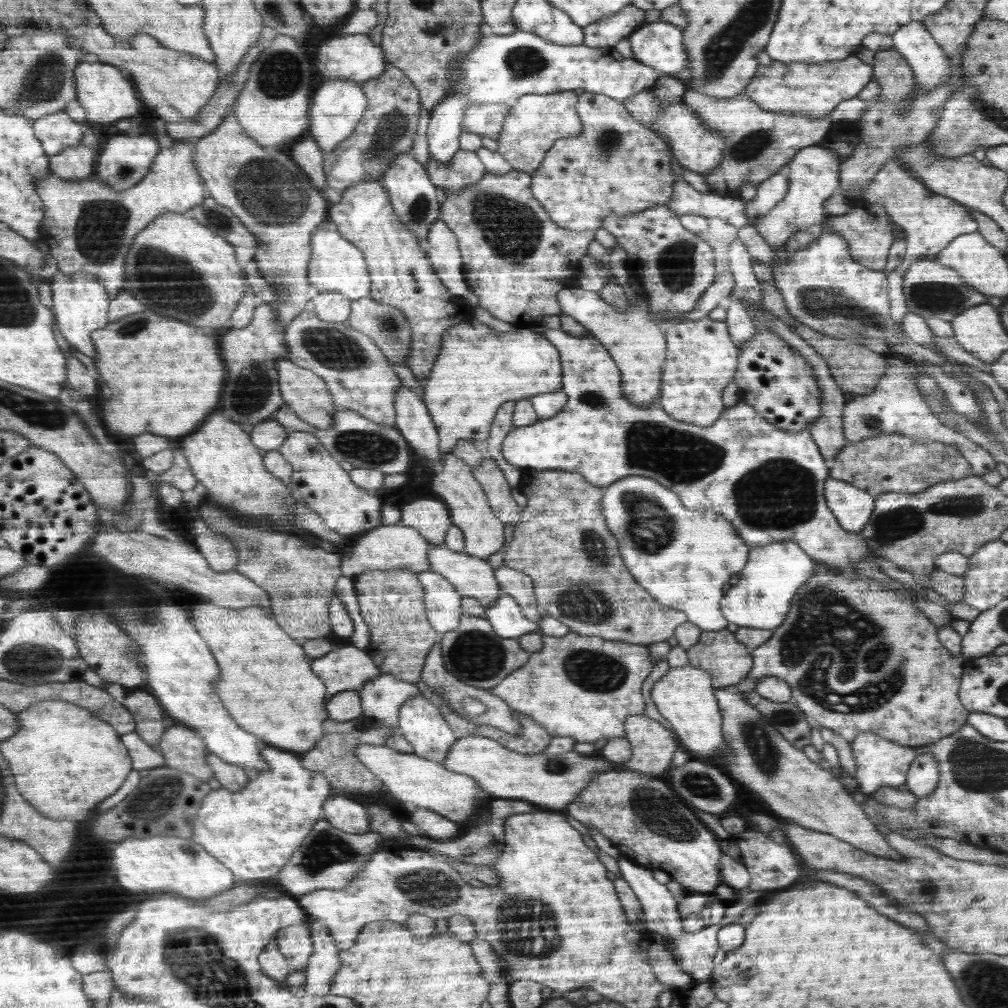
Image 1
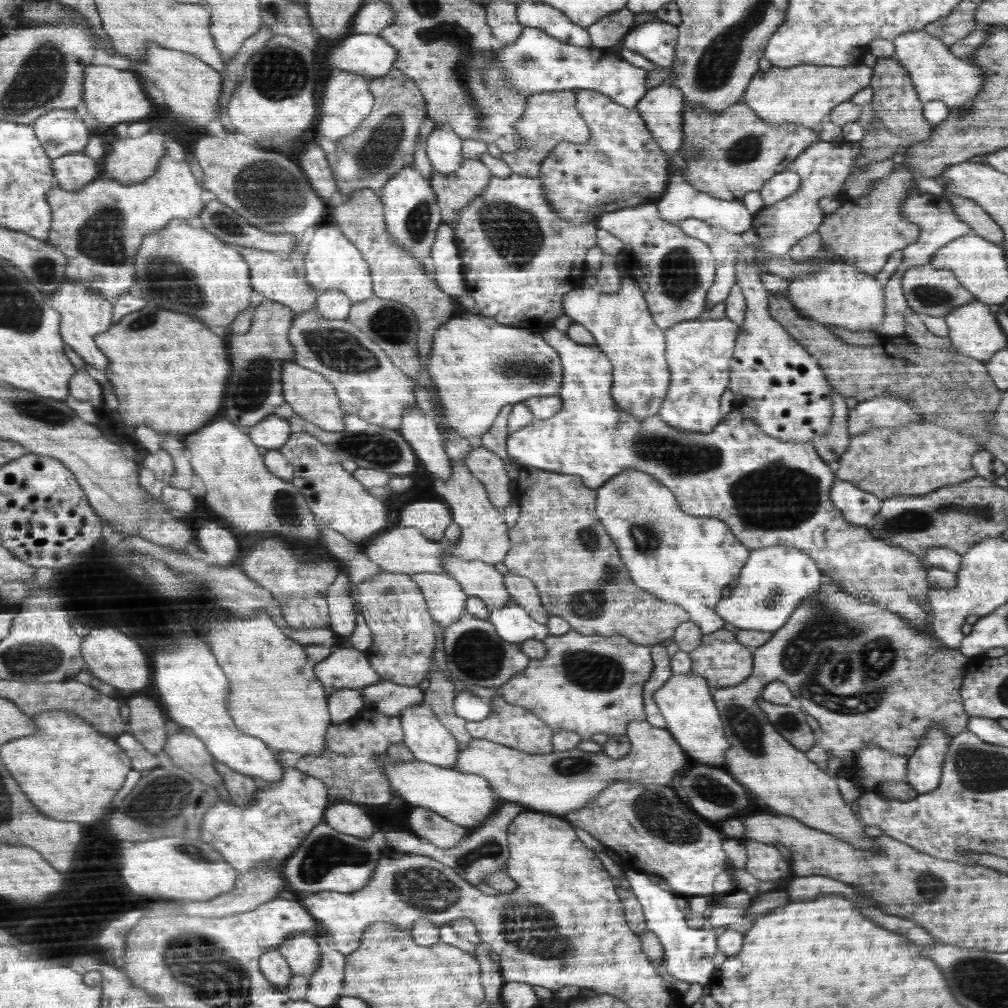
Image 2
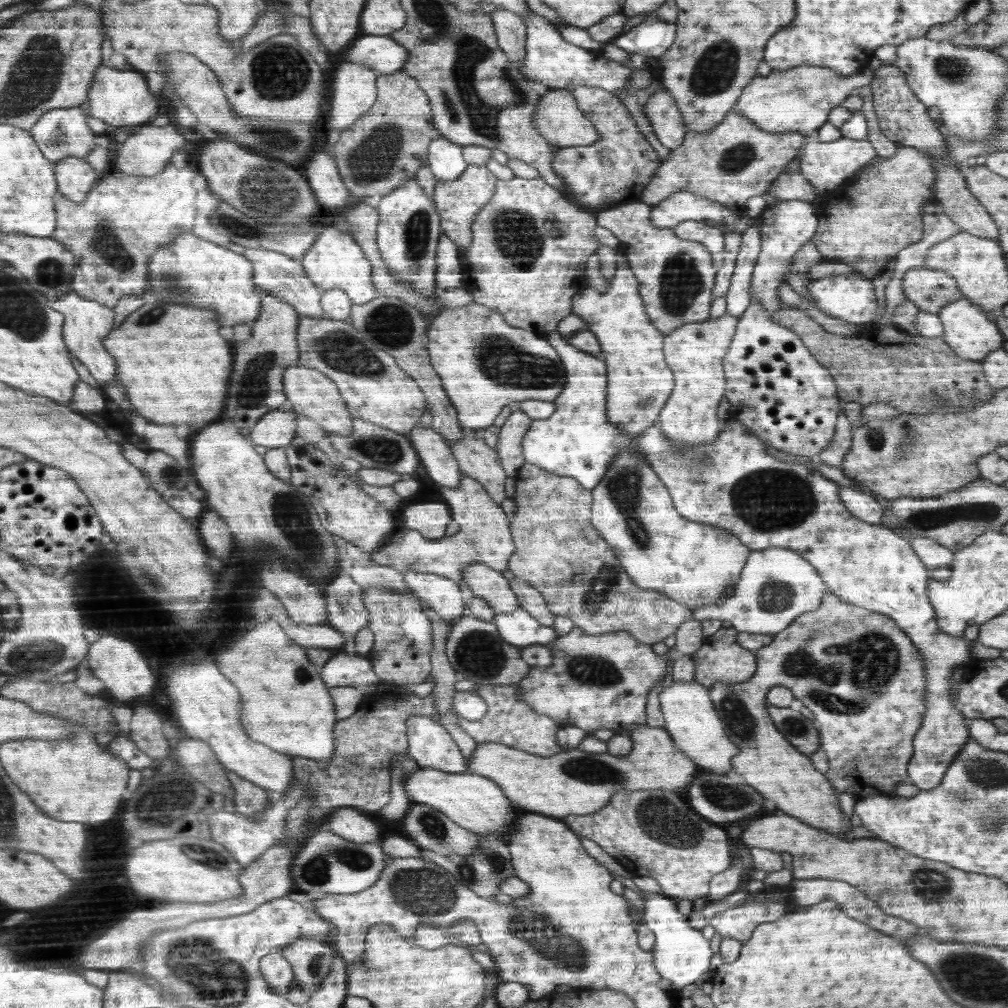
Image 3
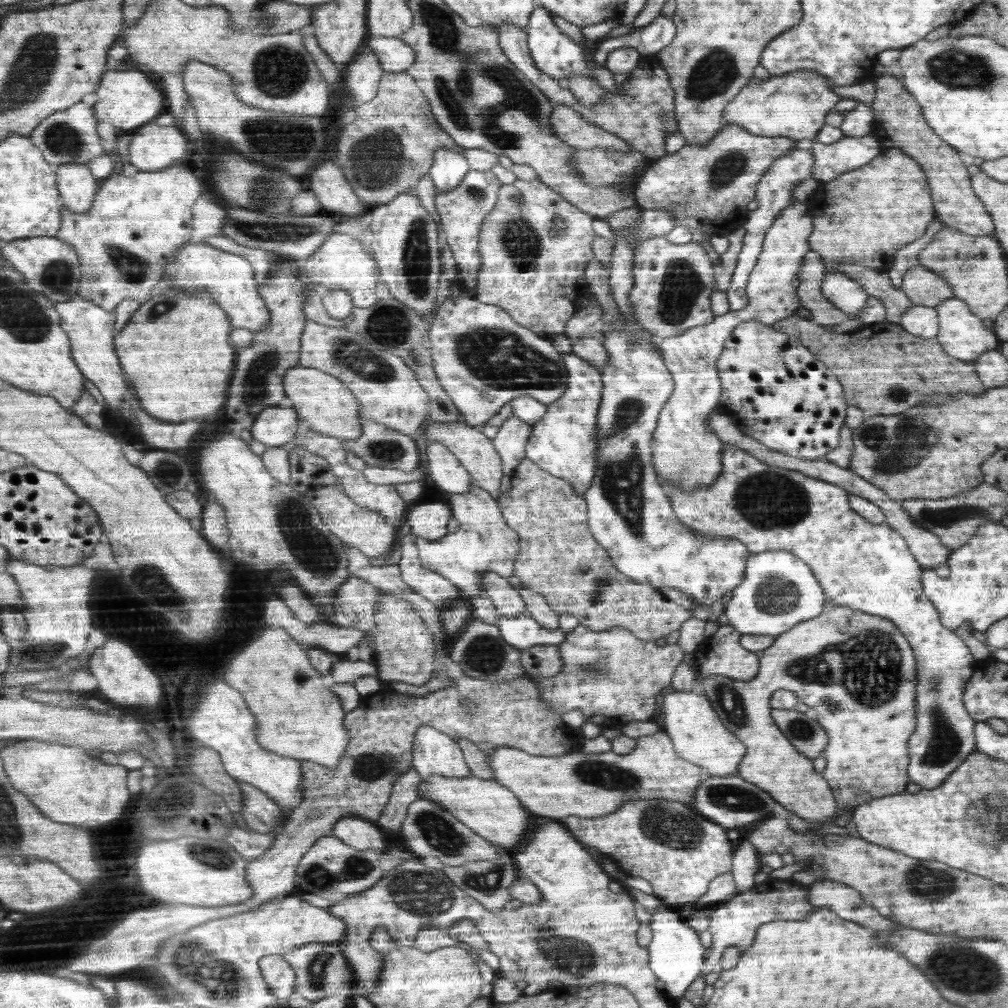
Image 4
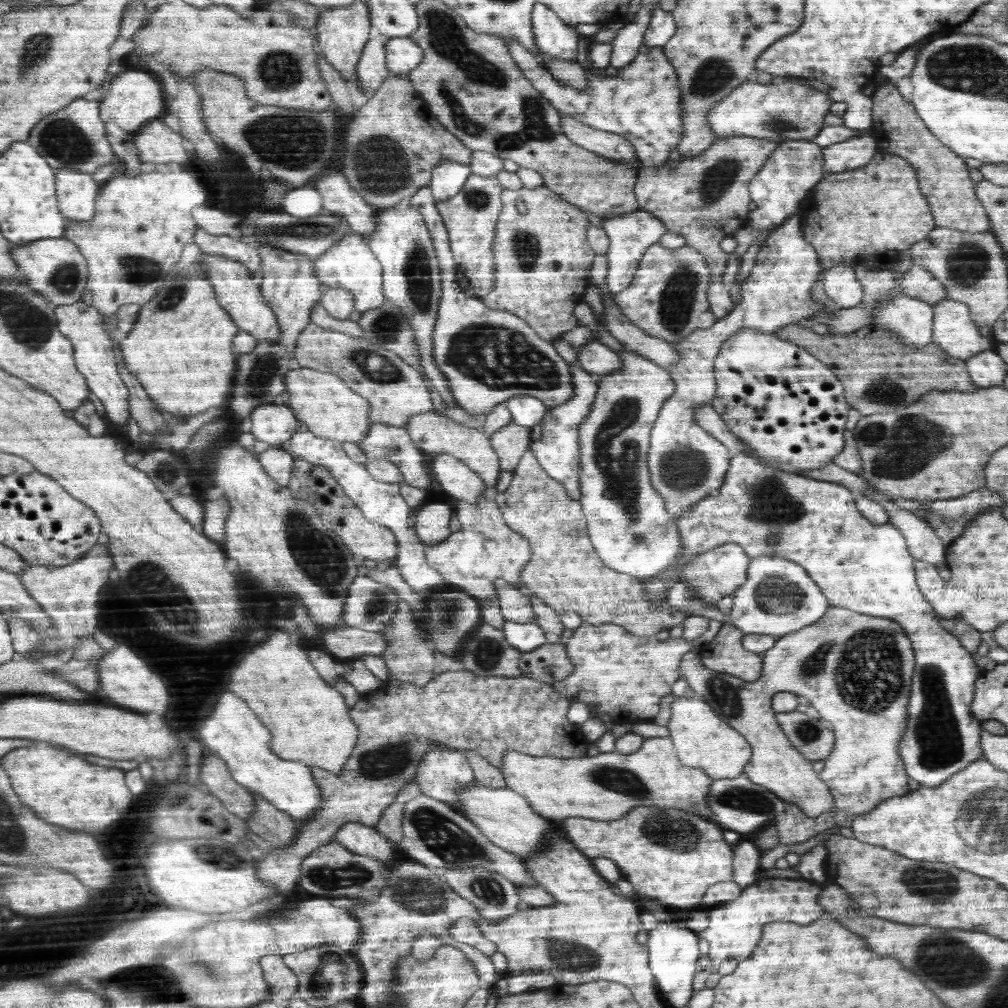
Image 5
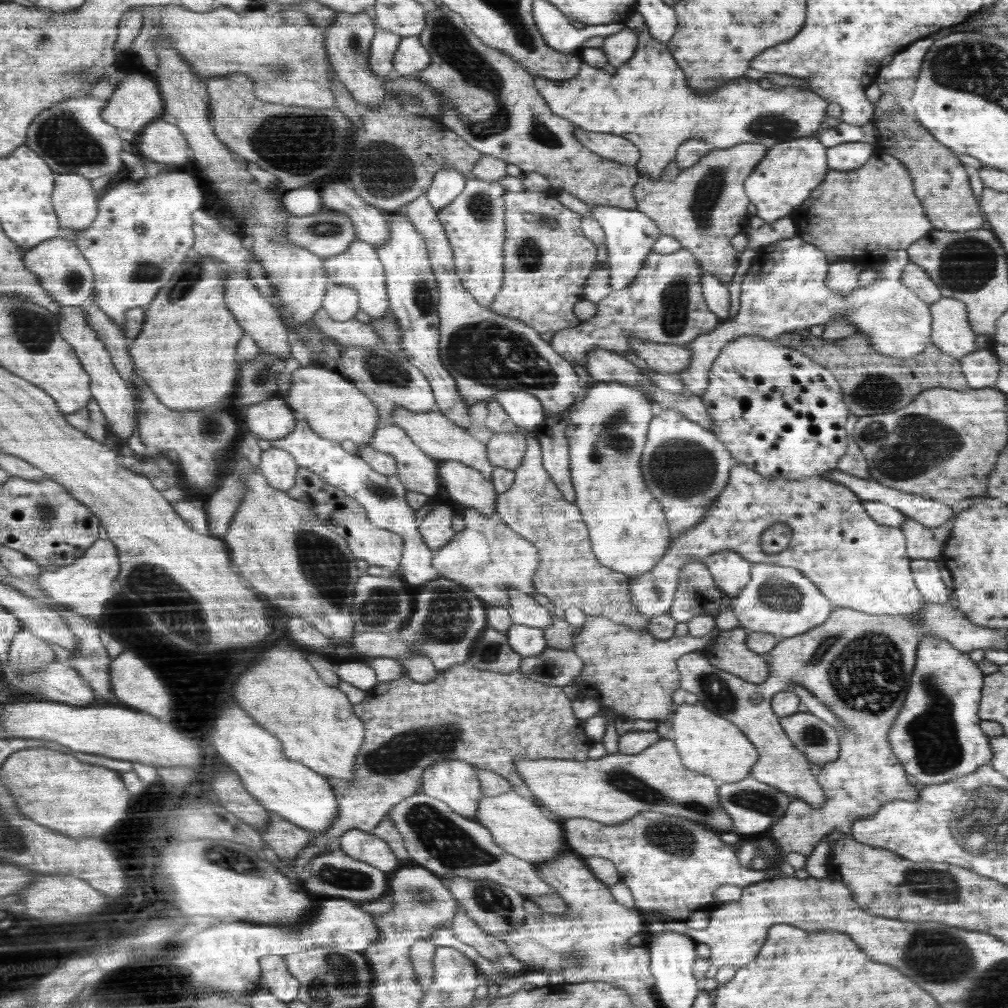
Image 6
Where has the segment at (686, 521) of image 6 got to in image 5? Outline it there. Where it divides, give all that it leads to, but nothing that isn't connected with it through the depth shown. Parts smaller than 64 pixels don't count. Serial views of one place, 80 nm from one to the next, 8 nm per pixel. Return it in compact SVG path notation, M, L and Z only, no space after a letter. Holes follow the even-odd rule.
M790 215L760 246L754 266L743 282L741 301L728 316L720 318L710 329L690 334L686 340L670 342L679 354L679 363L668 368L676 382L676 390L663 405L651 429L647 466L651 471L651 485L659 491L677 522L680 516L691 512L692 505L719 492L733 461L729 447L704 430L695 417L697 406L710 404L715 397L718 388L715 358L728 338L740 330L776 334L784 326L806 324L817 312L824 313L823 304L811 297L812 285L824 270L816 248L804 240L798 216Z

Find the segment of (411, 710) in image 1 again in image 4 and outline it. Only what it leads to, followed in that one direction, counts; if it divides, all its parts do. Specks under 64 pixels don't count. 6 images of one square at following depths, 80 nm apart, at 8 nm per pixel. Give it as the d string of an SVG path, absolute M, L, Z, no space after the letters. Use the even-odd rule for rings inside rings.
M430 726L419 728L412 747L414 756L412 764L420 775L422 783L432 775L456 778L466 778L470 775L470 767L463 757L459 743L436 728Z

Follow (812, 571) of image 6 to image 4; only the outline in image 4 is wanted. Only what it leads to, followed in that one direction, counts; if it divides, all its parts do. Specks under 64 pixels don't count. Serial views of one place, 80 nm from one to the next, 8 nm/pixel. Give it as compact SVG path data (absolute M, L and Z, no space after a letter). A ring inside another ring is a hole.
M723 443L721 450L720 463L724 464L722 473L709 487L699 488L695 491L687 493L674 485L667 487L670 495L671 505L674 507L676 516L684 523L684 526L689 526L693 531L700 533L710 538L733 538L746 544L747 549L752 553L763 553L764 551L788 551L807 562L815 577L819 579L821 587L827 592L828 598L832 603L840 606L847 606L854 610L861 610L868 614L875 614L888 618L899 630L906 636L908 642L912 646L912 651L915 653L915 659L918 663L918 670L916 670L916 727L914 733L909 739L909 755L911 756L910 765L907 773L910 775L910 781L914 782L921 788L930 790L942 785L952 773L962 764L963 760L976 749L975 742L975 728L976 720L967 713L966 704L964 704L964 690L967 689L968 680L972 678L975 673L974 664L976 662L975 656L971 654L970 647L955 633L955 631L948 630L939 618L939 611L934 603L927 597L923 590L923 566L912 554L910 547L907 545L906 539L894 527L891 527L886 522L884 524L876 524L868 522L868 519L863 515L858 514L851 509L850 494L843 487L836 486L835 483L826 482L824 479L812 478L811 476L802 474L800 471L784 470L778 466L768 466L768 463L760 462L760 459L754 458L748 451L740 447L733 447L727 443Z

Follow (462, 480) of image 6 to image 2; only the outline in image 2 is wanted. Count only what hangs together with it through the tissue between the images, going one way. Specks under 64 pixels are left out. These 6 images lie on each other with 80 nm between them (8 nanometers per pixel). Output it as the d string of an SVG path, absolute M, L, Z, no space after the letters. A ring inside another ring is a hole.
M419 407L403 410L402 428L398 430L411 443L420 461L436 479L447 479L452 474L454 460L447 456L440 428L436 420Z

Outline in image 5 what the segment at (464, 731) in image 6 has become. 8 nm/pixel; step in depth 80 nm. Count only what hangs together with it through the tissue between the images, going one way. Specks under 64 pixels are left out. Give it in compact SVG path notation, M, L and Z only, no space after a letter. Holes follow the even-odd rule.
M462 668L462 670L458 670L458 672L437 672L435 678L422 687L418 687L412 682L398 683L400 683L400 686L398 687L390 687L386 684L372 693L364 693L363 698L360 698L360 701L350 708L350 718L355 720L356 727L359 728L360 734L358 744L355 746L355 750L351 754L348 762L346 762L346 768L344 768L342 773L334 774L324 770L323 768L311 767L312 773L314 773L315 782L318 782L318 785L322 787L324 796L324 804L319 807L319 812L315 814L315 817L311 818L311 821L303 823L298 822L299 825L297 826L296 836L287 847L284 847L283 849L276 849L272 847L272 851L270 853L258 855L259 878L261 878L261 880L265 880L265 882L271 882L271 885L275 886L275 890L279 890L279 892L284 894L291 893L294 886L299 882L302 862L304 862L308 854L314 853L320 845L326 845L330 841L334 840L336 834L338 834L338 830L340 830L342 826L349 822L355 822L374 828L374 826L378 824L380 817L383 816L384 812L395 804L399 798L399 794L403 790L403 786L407 785L410 781L416 780L419 762L423 760L424 755L426 755L426 751L430 749L432 745L442 745L443 747L456 749L464 753L472 751L477 752L492 766L495 766L500 770L503 765L502 762L504 760L504 756L506 756L506 752L512 751L524 752L524 754L529 755L532 754L533 757L576 758L586 756L586 748L588 748L589 741L586 740L586 736L583 732L580 732L580 725L572 723L568 718L571 702L569 702L567 696L556 691L556 688L552 688L552 686L545 682L536 681L535 679L527 678L523 675L518 677L484 677L483 675L474 675L471 671Z

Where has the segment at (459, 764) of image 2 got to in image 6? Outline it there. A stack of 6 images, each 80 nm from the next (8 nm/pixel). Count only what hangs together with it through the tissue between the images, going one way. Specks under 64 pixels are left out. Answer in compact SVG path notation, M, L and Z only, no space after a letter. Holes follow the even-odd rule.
M670 737L648 746L638 754L607 753L602 758L583 761L553 758L536 760L520 757L515 758L515 762L516 772L527 785L530 793L536 796L537 806L561 820L589 818L596 822L615 825L635 817L638 813L650 811L687 818L713 831L733 832L731 816L724 811L723 804L720 804L718 782L710 775L700 774L685 767L682 756Z

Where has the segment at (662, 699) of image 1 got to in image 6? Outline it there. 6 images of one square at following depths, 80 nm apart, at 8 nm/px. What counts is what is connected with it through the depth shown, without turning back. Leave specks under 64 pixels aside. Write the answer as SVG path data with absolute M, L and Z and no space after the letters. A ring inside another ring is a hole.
M682 704L670 716L670 740L682 756L683 765L700 774L710 775L719 785L744 780L759 760L751 740L723 716L704 708L702 704Z

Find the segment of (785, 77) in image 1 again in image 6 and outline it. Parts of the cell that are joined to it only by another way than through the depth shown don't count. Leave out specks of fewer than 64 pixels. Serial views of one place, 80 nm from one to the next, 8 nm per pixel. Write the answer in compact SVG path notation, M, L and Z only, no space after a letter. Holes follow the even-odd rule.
M636 12L631 16L630 20L626 22L626 26L630 27L632 31L636 31L638 33L637 47L634 56L628 62L619 66L616 69L616 73L613 75L609 75L600 67L593 67L589 64L582 63L581 68L579 69L579 74L574 78L569 78L568 81L555 81L552 79L542 78L538 75L533 76L535 86L538 87L539 93L543 95L550 105L550 109L557 115L568 119L571 123L574 123L575 126L582 127L584 130L620 135L626 138L626 140L633 142L640 151L639 161L635 164L640 174L640 180L642 180L642 175L646 175L648 180L660 180L662 177L665 177L667 174L666 168L674 161L679 146L688 139L700 139L712 143L714 149L735 147L740 143L760 143L770 148L772 145L778 144L779 142L810 137L817 135L820 132L819 128L821 122L825 119L827 114L827 99L813 93L812 91L804 90L804 88L800 89L792 86L784 86L784 88L780 88L780 90L777 87L764 89L758 85L756 80L752 80L744 76L743 78L732 80L729 84L721 86L721 88L717 88L717 90L715 90L715 92L711 92L711 94L697 94L697 92L693 92L693 90L687 85L686 74L683 73L682 67L680 67L675 61L675 57L671 53L667 43L658 42L655 38L652 38L652 35L648 32L648 27L646 26L645 21L646 19L643 15Z

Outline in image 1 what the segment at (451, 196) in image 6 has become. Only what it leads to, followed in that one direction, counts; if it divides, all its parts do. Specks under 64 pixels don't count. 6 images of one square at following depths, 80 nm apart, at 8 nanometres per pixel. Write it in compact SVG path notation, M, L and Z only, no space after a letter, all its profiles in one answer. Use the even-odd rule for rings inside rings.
M522 30L506 36L483 36L478 45L471 48L457 70L459 73L455 76L455 81L451 82L454 93L429 113L429 154L441 163L451 161L460 149L461 124L465 110L471 104L512 105L524 94L560 93L574 91L576 88L605 94L623 103L638 93L653 88L660 77L656 69L626 58L615 47L590 47L584 44L562 46Z

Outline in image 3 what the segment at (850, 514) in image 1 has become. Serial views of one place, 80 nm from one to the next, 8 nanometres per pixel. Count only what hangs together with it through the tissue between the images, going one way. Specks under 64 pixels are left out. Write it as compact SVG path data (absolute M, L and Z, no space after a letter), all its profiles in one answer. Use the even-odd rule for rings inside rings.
M840 487L840 497L847 509L856 518L864 522L880 525L884 517L884 506L882 502L871 494L853 489L852 487Z

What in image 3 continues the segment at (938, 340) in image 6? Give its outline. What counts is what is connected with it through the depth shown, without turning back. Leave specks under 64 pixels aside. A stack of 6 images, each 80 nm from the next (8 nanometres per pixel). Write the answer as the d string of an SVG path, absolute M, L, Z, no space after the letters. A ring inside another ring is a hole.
M964 297L952 304L947 304L943 310L940 310L938 316L942 320L944 328L940 338L948 343L948 346L951 346L951 349L960 355L960 358L982 362L989 353L996 348L1002 348L1002 344L1004 344L1003 333L999 331L996 324L986 318L985 312L978 305Z

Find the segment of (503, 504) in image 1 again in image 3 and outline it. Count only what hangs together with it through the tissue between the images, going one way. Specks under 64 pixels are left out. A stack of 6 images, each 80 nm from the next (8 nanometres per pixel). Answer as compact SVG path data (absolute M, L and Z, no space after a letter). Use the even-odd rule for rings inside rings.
M462 428L462 432L461 440L450 444L454 459L462 473L481 482L487 493L501 505L506 500L506 474L503 464L500 464L502 458L488 448L488 443L476 430Z

